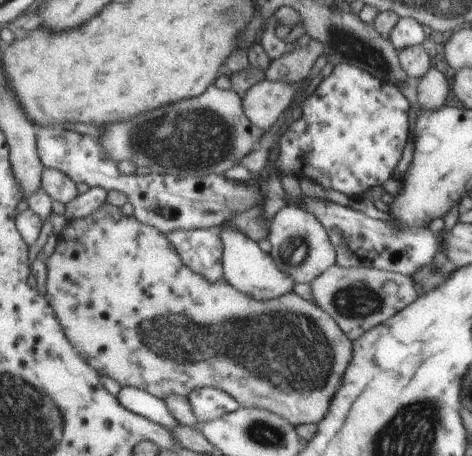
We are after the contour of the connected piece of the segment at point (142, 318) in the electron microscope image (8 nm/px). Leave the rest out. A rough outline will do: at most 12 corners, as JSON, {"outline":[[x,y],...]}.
{"outline":[[107,200],[57,236],[75,350],[159,398],[317,424],[350,336],[209,282]]}

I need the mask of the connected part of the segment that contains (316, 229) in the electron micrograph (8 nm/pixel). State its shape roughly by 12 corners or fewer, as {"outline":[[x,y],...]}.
{"outline":[[288,204],[268,237],[277,266],[311,283],[338,262],[313,214]]}

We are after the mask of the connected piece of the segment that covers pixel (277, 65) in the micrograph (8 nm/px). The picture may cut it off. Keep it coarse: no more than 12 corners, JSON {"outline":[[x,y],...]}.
{"outline":[[319,40],[274,60],[264,78],[298,84],[324,53]]}

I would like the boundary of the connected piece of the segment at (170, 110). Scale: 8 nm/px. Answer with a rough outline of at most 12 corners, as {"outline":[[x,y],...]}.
{"outline":[[235,90],[90,125],[117,163],[222,175],[265,134]]}

